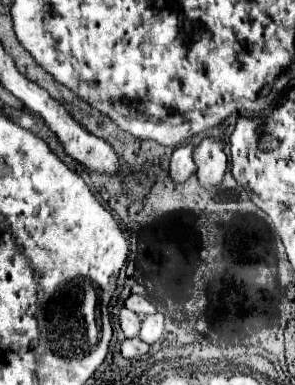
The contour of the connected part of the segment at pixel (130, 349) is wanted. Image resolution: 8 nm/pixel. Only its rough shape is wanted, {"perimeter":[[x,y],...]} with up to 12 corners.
{"perimeter":[[139,337],[125,339],[121,353],[127,359],[141,357],[149,345]]}

